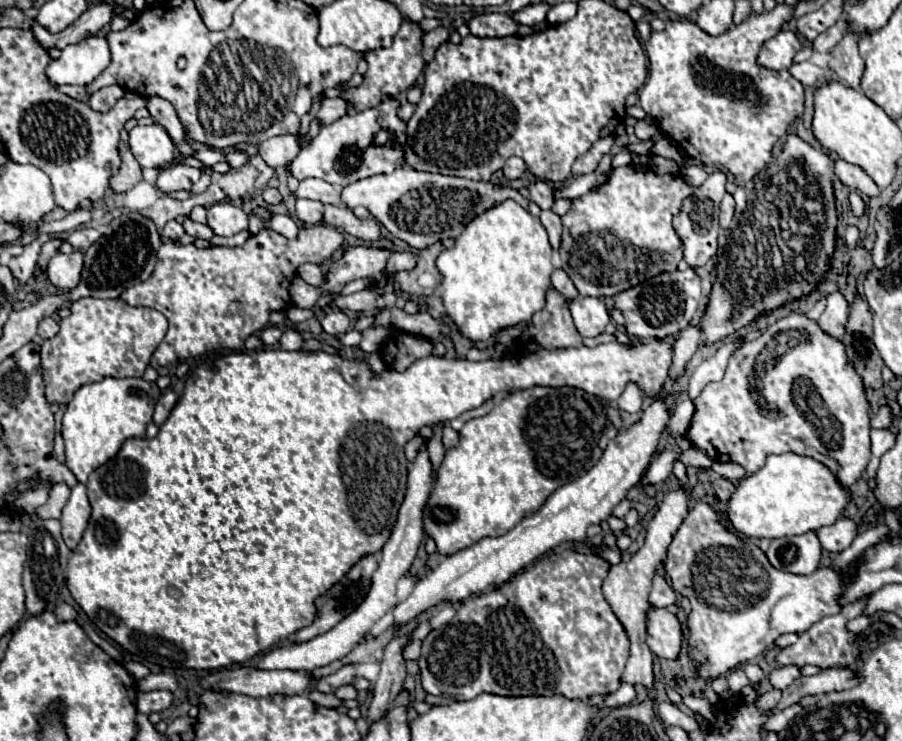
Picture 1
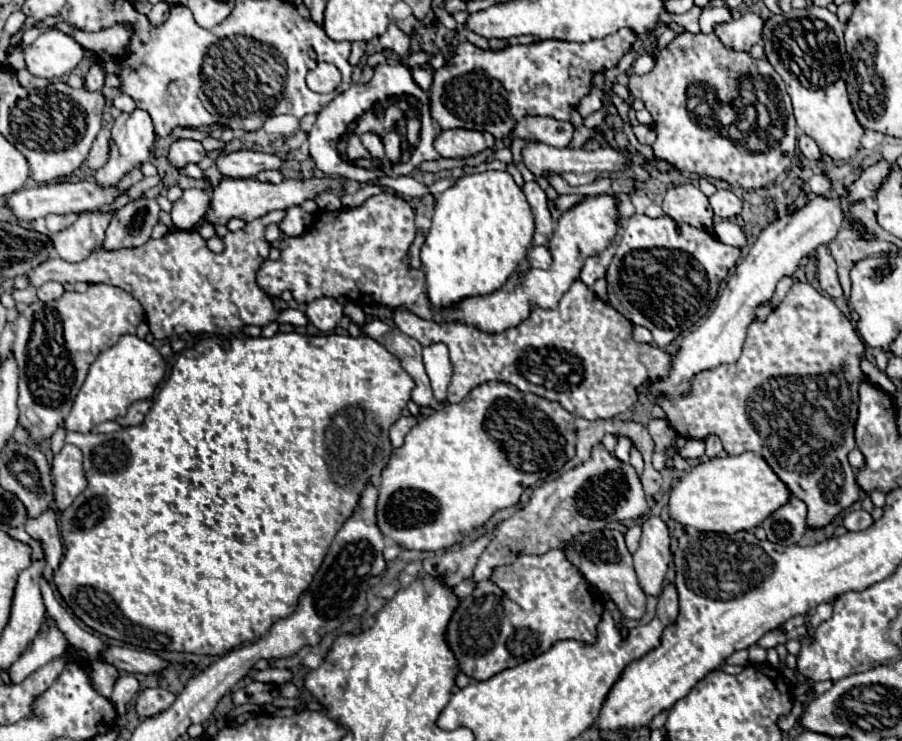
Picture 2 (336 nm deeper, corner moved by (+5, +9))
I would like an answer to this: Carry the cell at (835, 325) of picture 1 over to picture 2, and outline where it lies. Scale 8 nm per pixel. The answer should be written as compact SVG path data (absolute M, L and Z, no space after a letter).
M819 247L817 249L817 257L819 257L819 263L817 263L817 279L819 279L819 285L821 289L837 299L843 295L841 291L841 285L839 285L839 279L837 279L837 265L835 265L835 259L831 257L829 249L827 247Z

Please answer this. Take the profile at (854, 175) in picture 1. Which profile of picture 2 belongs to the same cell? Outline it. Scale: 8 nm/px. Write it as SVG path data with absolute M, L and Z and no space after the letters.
M801 135L801 137L799 137L799 149L801 149L801 153L803 153L807 159L811 159L811 161L819 161L819 159L823 157L819 145L817 145L813 139L809 139L807 135Z

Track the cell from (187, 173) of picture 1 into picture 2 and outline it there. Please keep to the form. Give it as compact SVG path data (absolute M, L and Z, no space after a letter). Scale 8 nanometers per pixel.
M177 139L169 149L169 163L175 169L181 169L189 163L199 163L205 155L207 155L207 151L203 149L203 145L199 141Z

